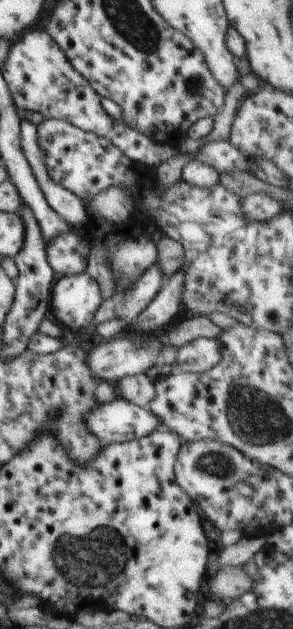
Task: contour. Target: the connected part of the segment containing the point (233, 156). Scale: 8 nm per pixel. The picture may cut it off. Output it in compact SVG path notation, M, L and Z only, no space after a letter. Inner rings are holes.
M230 140L208 143L196 156L197 160L212 166L218 173L234 170L249 171L247 156L239 152Z

